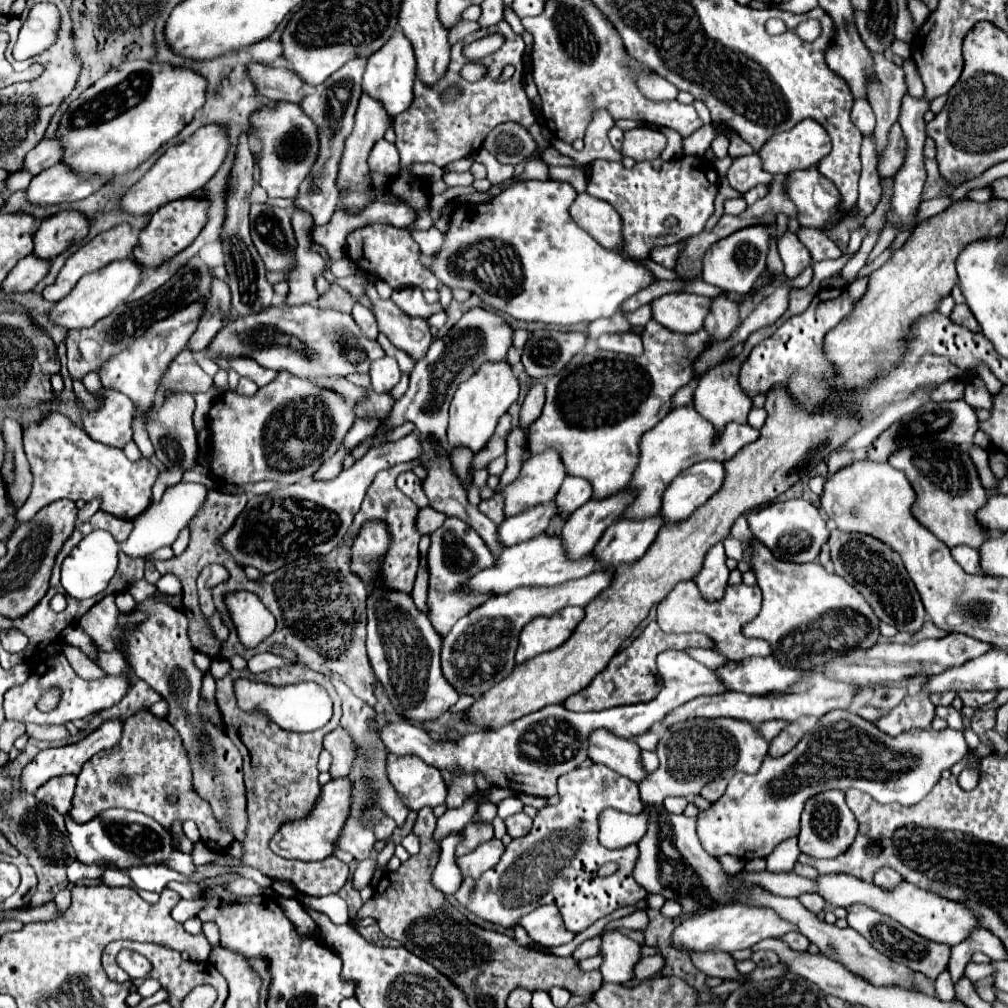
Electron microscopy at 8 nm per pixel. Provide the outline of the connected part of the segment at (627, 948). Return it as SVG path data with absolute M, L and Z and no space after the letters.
M615 930L603 934L601 938L603 938L601 946L603 982L627 984L629 980L635 978L633 968L641 960L641 946Z

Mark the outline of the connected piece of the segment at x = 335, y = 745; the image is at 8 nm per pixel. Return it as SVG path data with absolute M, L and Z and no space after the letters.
M337 726L333 732L329 732L325 736L323 748L333 756L333 764L329 768L331 778L347 776L351 770L351 764L357 756L357 748L355 748L355 742L349 736L349 732L343 726Z

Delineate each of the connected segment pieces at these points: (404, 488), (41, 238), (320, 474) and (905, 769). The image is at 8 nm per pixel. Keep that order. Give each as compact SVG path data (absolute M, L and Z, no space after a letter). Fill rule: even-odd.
M403 472L403 474L399 474L399 478L397 478L397 488L407 496L407 498L411 498L415 504L417 504L417 508L425 508L429 502L427 502L427 496L425 496L425 492L423 492L423 486L421 486L421 480L413 474L413 472Z
M61 210L55 216L41 222L35 234L35 254L45 260L53 260L69 246L81 242L89 232L89 222L77 210Z
M345 448L337 450L337 454L333 454L333 458L329 462L325 462L325 466L321 466L321 470L317 470L317 474L313 476L313 480L331 480L341 472L341 462L349 452Z
M833 710L825 714L815 728L801 738L801 742L781 758L765 756L763 766L757 774L735 774L729 780L727 792L713 802L707 810L699 812L697 816L697 836L701 846L711 856L733 854L745 860L753 858L767 858L771 850L783 842L785 838L797 836L799 818L803 812L805 802L813 794L821 794L825 790L861 790L871 794L881 804L917 804L925 798L925 794L939 782L941 770L951 768L957 764L969 746L963 738L963 732L945 728L941 732L935 730L913 730L911 734L901 734L897 738L889 738L881 730L877 730L871 722L859 718L849 710Z

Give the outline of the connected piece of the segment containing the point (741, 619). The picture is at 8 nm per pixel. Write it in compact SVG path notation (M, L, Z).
M679 582L667 598L657 606L657 624L663 632L703 632L715 640L715 650L725 654L731 661L741 661L749 656L769 656L771 646L765 640L751 640L741 634L741 626L751 622L761 610L761 590L759 586L727 586L723 600L707 602L699 592L697 586L689 582Z

